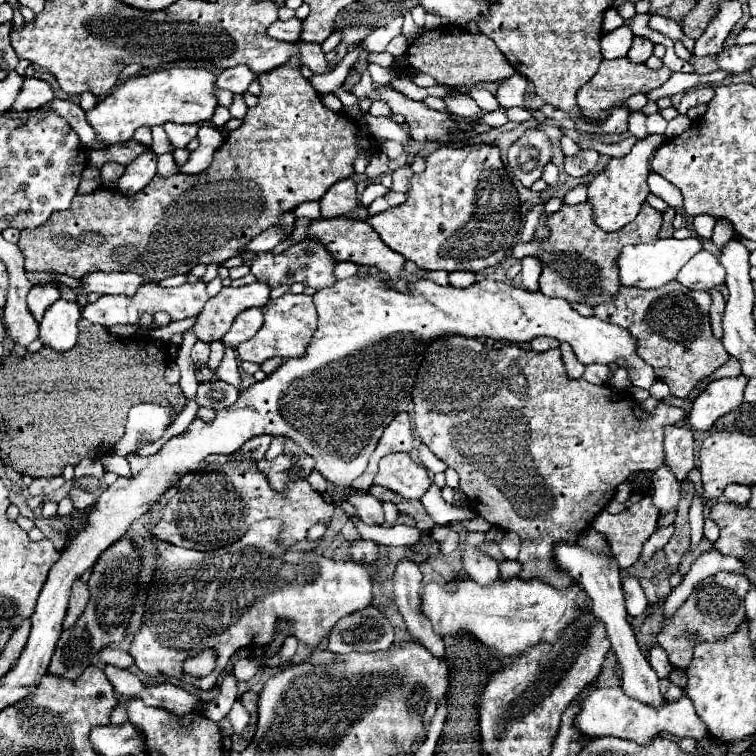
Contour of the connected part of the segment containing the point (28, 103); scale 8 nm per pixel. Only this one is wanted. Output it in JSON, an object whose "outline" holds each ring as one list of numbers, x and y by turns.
{"outline":[[23,77,23,85,21,85,21,95,17,95,11,111,21,111,21,109,37,109,43,107,47,103,53,101,53,91,51,87,35,77]]}

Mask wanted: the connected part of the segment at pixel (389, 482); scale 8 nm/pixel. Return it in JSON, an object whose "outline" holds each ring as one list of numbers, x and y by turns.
{"outline":[[391,453,385,455,379,463,379,473,373,481,383,485,407,499,419,499,431,485,427,469,413,461,409,453]]}

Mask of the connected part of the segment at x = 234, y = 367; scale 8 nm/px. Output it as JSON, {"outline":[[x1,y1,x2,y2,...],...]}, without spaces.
{"outline":[[225,347,225,357,221,361,221,367,215,371,225,383,231,383,233,387,237,387,237,391,243,391,245,387,241,385,241,375,239,375,239,361,235,357,235,349,233,347]]}

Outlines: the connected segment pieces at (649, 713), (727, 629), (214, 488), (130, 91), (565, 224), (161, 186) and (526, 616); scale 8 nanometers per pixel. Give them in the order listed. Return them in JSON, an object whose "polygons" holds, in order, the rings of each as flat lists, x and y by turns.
{"polygons":[[[595,687,585,697,581,705,581,713,575,719,575,725,581,729,583,735,589,735,589,737,613,735,613,737,629,739,641,745,653,743,653,739,663,733,671,733,673,737,679,737,679,739,693,737,697,741,707,737,707,733,703,731,703,723,697,717,695,707,685,693,677,701,667,701,661,707,649,707,637,699,627,697,621,687]],[[721,571,721,573,713,575,713,577,707,577,705,581,701,581,693,589,693,593,689,595,689,599,677,609,677,613,661,625,661,629,653,637,651,645,661,645,661,649,669,657,671,667,687,669,689,663,691,663,691,659,693,659,693,647,689,647,687,635,697,635,701,641,715,643,717,639,723,639,729,633,735,633,737,627,745,619,743,599,745,599,749,587,751,587,751,583,743,575,733,575,733,573]],[[251,461,227,463,221,469,229,475,187,473,179,483,177,495,165,507,161,521,151,525,151,533,173,545,205,551,209,547,225,547,235,543,255,521,279,517,283,521,279,540,289,548,297,541,303,541,315,523,329,523,333,517,333,505,325,503,305,479,297,479,285,493,279,495,269,487,267,477,259,473]],[[171,67,171,69,163,69,163,71,153,71,149,75,137,75,127,79,125,83,117,85,103,101,99,101,95,105,95,109,87,111,87,123,97,131,99,141,105,141,107,145,115,145,115,143,123,143,129,141,135,133,135,129,143,127,143,125,165,125,169,121,173,123,203,123,209,121,217,109,217,75,211,73,209,69,193,69,193,67]],[[589,203,579,205,563,205,549,219,551,237,545,241,529,241,517,243,513,247,513,257,523,259,527,255,537,255,543,263,543,273,539,277,539,291,547,297,563,297,567,301,581,301,589,307,599,305,607,299,613,299,619,291,619,273,617,273,617,255,625,245,639,243,655,243,657,233,661,229,661,213,651,205,643,205,639,217,633,223,625,225,625,229,617,233,605,233,593,223,593,211]],[[297,63,267,71,257,81,263,87,259,103,247,111,245,123,231,131,229,139,215,151,207,171,199,175,175,173,159,177,159,181,153,181,153,185,133,197,103,187,89,195,77,195,71,209,55,211,43,227,21,231,17,245,25,255,25,271,55,271,77,279,93,271,133,271,159,283,167,277,189,273,199,263,223,263,239,255,241,245,277,225,279,215,293,211,305,201,319,201,333,183,351,177,359,153,381,151,377,139,361,135,353,119,321,105,319,93,301,75]],[[513,577,509,581,497,579,489,587,481,587,473,579,451,581,451,587,455,589,445,591,445,585,439,583,425,585,421,611,427,619,431,619,435,633,455,635,461,629,461,621,457,619,463,619,463,631,471,631,483,645,505,655,519,655,527,647,543,641,555,643,565,627,581,615,581,609,575,605,577,595,581,593,579,585,569,589,553,589,539,579,521,581,519,577]]]}

